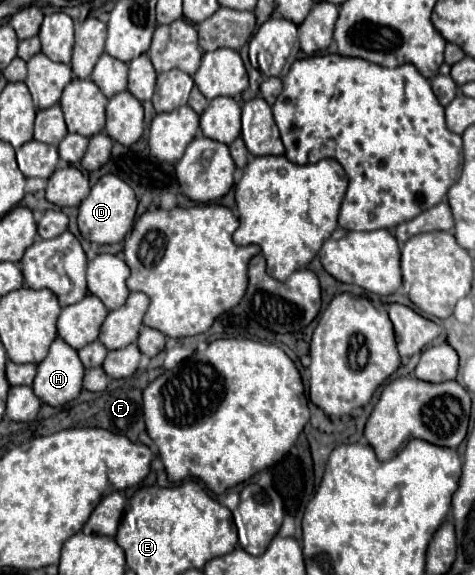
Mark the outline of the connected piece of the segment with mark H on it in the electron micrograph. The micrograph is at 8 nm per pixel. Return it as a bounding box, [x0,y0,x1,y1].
[33,339,85,407]

